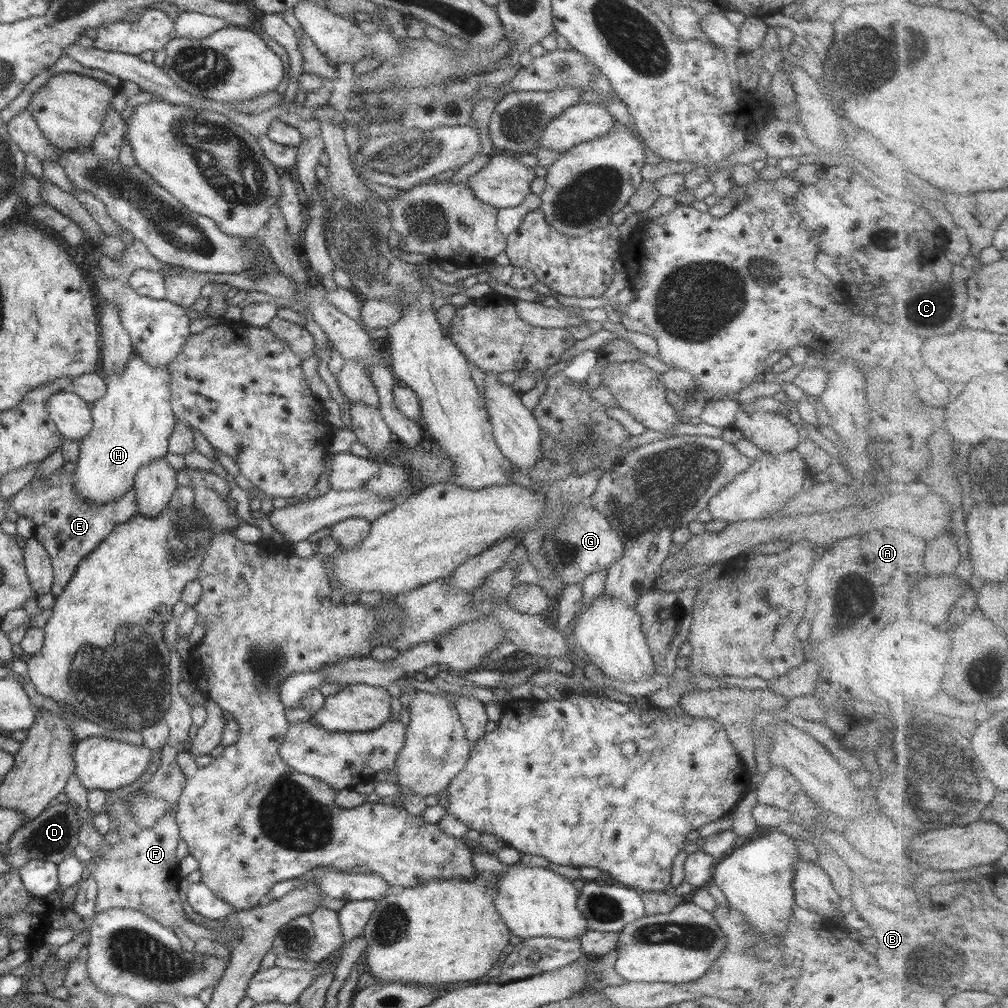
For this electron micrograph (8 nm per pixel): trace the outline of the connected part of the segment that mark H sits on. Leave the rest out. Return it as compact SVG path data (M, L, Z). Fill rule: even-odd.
M136 351L125 362L119 373L108 373L107 386L102 398L96 399L91 408L93 426L80 444L79 460L74 470L74 488L82 498L91 503L105 503L120 499L133 489L136 474L142 465L152 464L169 452L168 440L178 420L171 410L170 373L166 367L150 366Z

